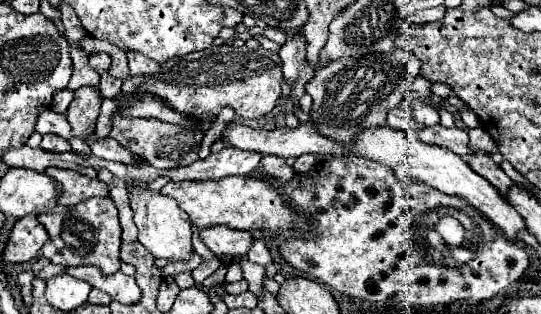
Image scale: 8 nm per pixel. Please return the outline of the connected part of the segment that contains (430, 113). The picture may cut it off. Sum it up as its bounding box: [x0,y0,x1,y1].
[402,99,440,127]

